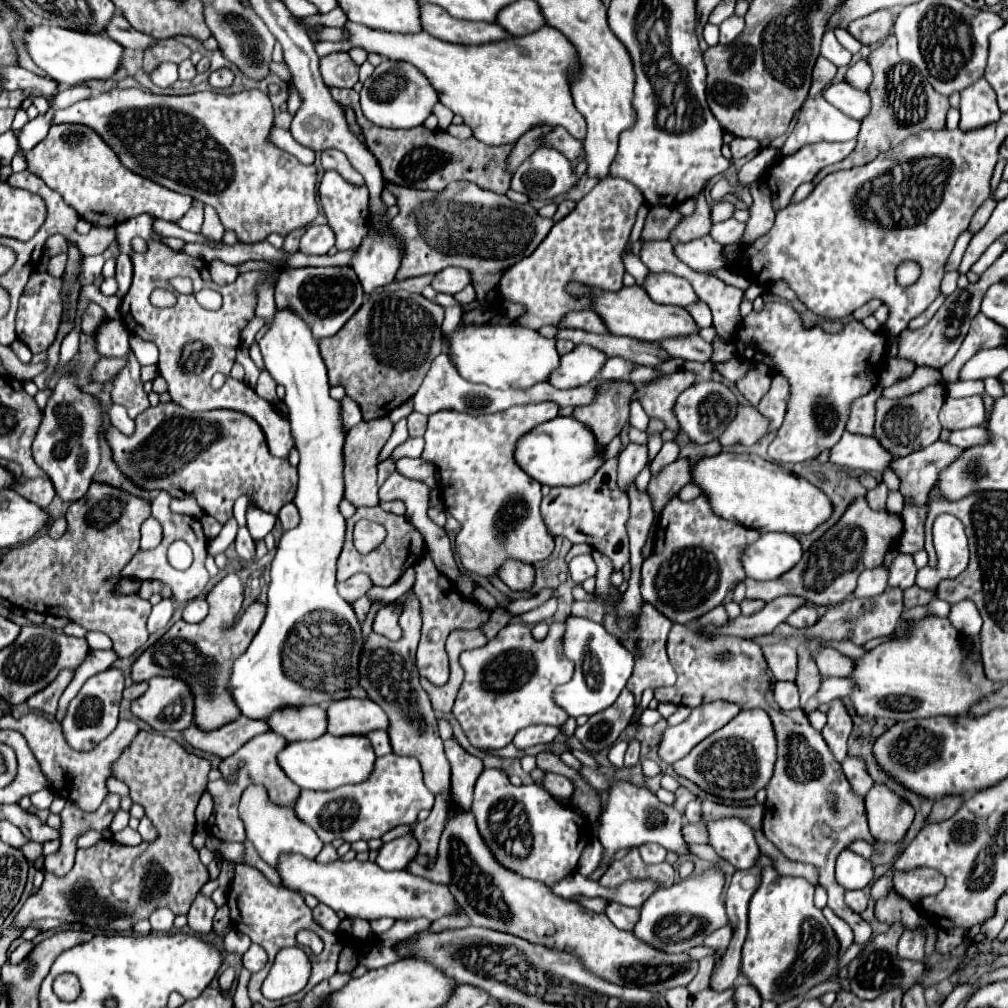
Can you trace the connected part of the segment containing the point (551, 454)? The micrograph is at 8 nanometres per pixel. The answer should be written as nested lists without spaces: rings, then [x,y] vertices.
[[[556,417],[518,439],[514,461],[524,473],[528,473],[542,485],[570,487],[576,483],[584,483],[584,479],[590,479],[598,471],[600,463],[604,463],[602,451],[604,449],[598,447],[596,439],[592,439],[592,433],[588,433],[582,423],[576,423],[576,419],[572,417]]]

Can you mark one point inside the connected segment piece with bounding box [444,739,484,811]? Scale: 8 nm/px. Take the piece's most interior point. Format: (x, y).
(465, 769)

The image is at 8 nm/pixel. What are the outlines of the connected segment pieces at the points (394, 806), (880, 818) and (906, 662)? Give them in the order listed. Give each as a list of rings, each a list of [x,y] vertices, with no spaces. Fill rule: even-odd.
[[[384,755],[376,759],[372,775],[364,783],[344,785],[332,791],[302,791],[294,803],[296,815],[310,825],[324,843],[344,839],[348,843],[380,839],[386,831],[398,825],[414,827],[422,809],[432,809],[434,795],[424,787],[420,763],[412,757]]]
[[[872,785],[866,793],[866,811],[870,831],[880,843],[900,841],[914,819],[912,805],[886,785]]]
[[[924,617],[916,623],[912,639],[886,639],[862,657],[852,657],[854,671],[848,675],[852,681],[850,701],[858,717],[872,721],[878,717],[908,721],[936,715],[962,715],[980,697],[998,689],[996,683],[986,679],[984,667],[974,663],[962,649],[956,629],[948,619]]]

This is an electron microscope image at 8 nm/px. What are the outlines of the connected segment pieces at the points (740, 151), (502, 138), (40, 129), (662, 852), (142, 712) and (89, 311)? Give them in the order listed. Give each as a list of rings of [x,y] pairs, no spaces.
[[[734,137],[732,143],[730,143],[730,149],[732,149],[732,157],[734,159],[740,159],[740,157],[746,157],[748,153],[752,153],[754,149],[758,149],[758,141],[756,139],[740,139],[740,137]]]
[[[346,21],[342,41],[316,43],[320,57],[338,51],[350,51],[354,47],[366,53],[378,53],[390,61],[412,63],[434,87],[438,101],[464,117],[464,123],[472,127],[474,137],[486,145],[516,143],[520,135],[532,127],[546,123],[564,127],[574,139],[584,139],[586,123],[576,111],[570,95],[566,73],[576,69],[576,53],[562,35],[544,25],[522,37],[508,37],[482,45],[454,45],[440,41],[428,33],[390,33],[370,29]]]
[[[52,109],[46,115],[38,115],[36,119],[28,121],[28,125],[20,133],[16,133],[18,143],[26,149],[34,149],[36,143],[40,143],[46,137],[50,123],[52,123]]]
[[[646,843],[644,847],[638,849],[640,851],[640,857],[644,863],[648,865],[656,865],[656,863],[662,863],[666,859],[666,849],[660,847],[660,845],[652,845],[652,843]]]
[[[152,677],[148,691],[132,701],[132,713],[154,731],[182,731],[194,721],[194,695],[178,677]]]
[[[88,303],[86,305],[86,311],[82,313],[82,321],[80,321],[80,327],[82,331],[92,337],[96,333],[96,327],[106,319],[106,313],[96,305],[96,303]]]

